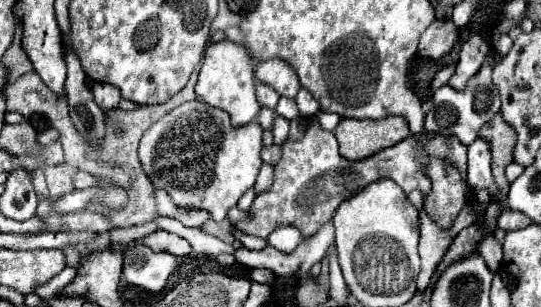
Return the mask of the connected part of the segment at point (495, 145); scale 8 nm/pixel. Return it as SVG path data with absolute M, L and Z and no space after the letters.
M498 112L488 124L482 126L480 138L486 138L490 142L490 148L492 148L492 176L494 176L494 182L498 184L498 192L490 200L490 204L500 208L498 200L506 198L508 186L510 186L506 176L504 176L504 168L512 162L512 154L516 148L516 132L502 118L502 112Z

